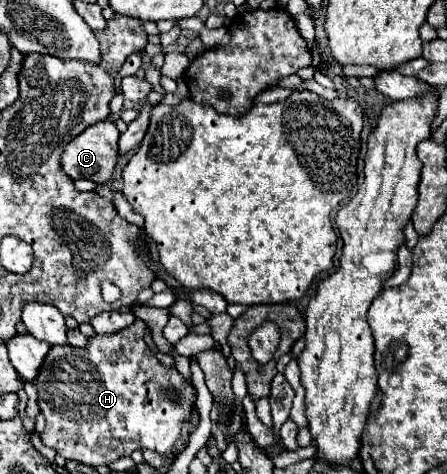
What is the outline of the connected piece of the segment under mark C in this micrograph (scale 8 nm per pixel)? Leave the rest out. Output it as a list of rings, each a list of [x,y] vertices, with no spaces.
[[[99,121],[79,133],[63,151],[61,167],[71,179],[89,179],[93,183],[107,183],[117,163],[117,139],[119,131],[113,121]]]

